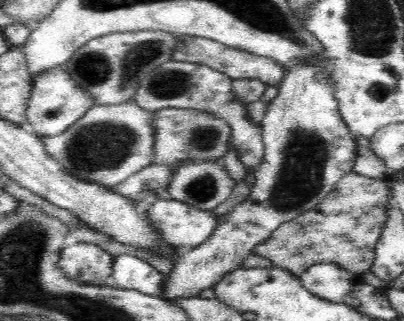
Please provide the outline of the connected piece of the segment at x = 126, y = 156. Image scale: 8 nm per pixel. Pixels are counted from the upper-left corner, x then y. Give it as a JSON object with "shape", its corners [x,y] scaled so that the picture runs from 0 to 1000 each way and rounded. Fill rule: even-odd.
{"shape":[[[337,308],[233,327],[198,371],[139,421],[94,421],[111,489],[141,508],[161,551],[277,589],[381,508],[391,467],[391,349],[344,333]]]}

